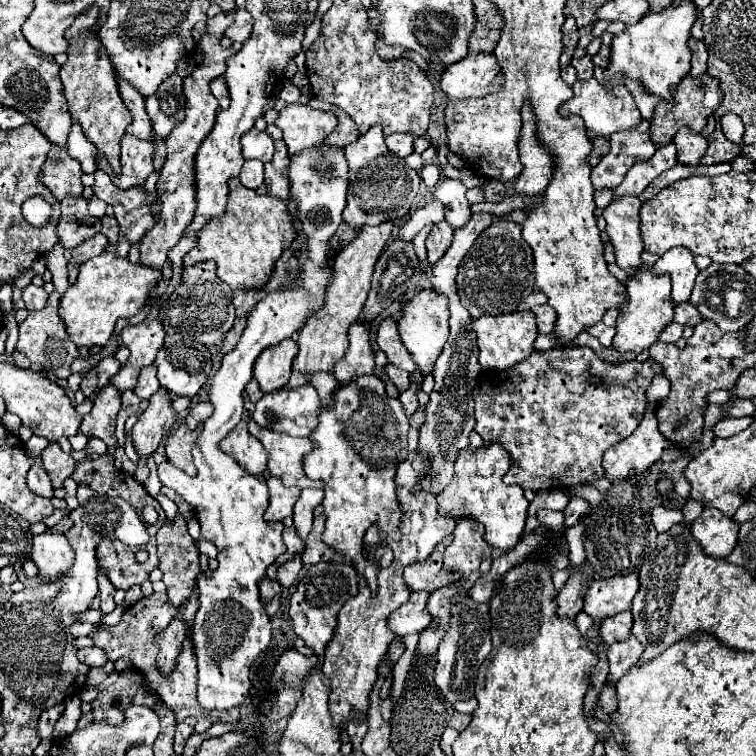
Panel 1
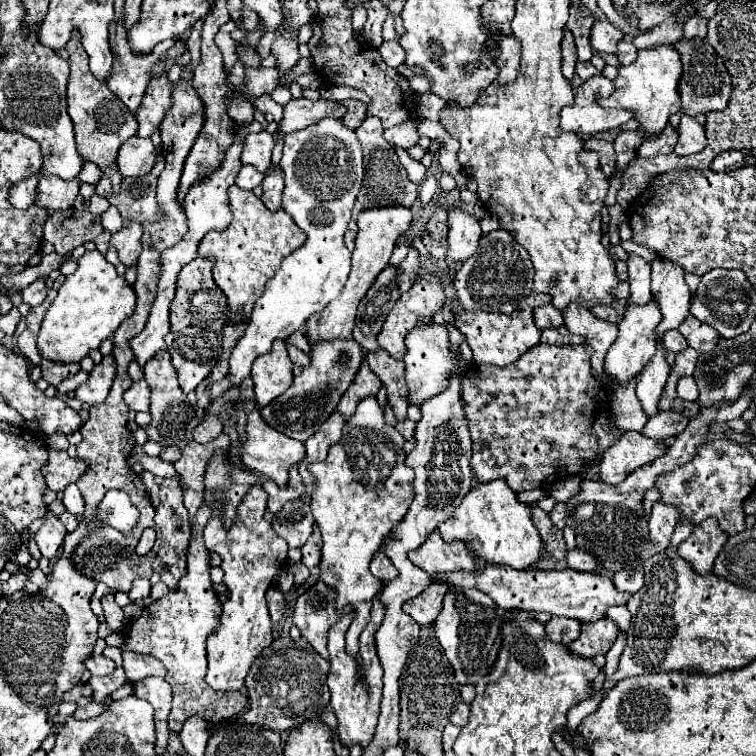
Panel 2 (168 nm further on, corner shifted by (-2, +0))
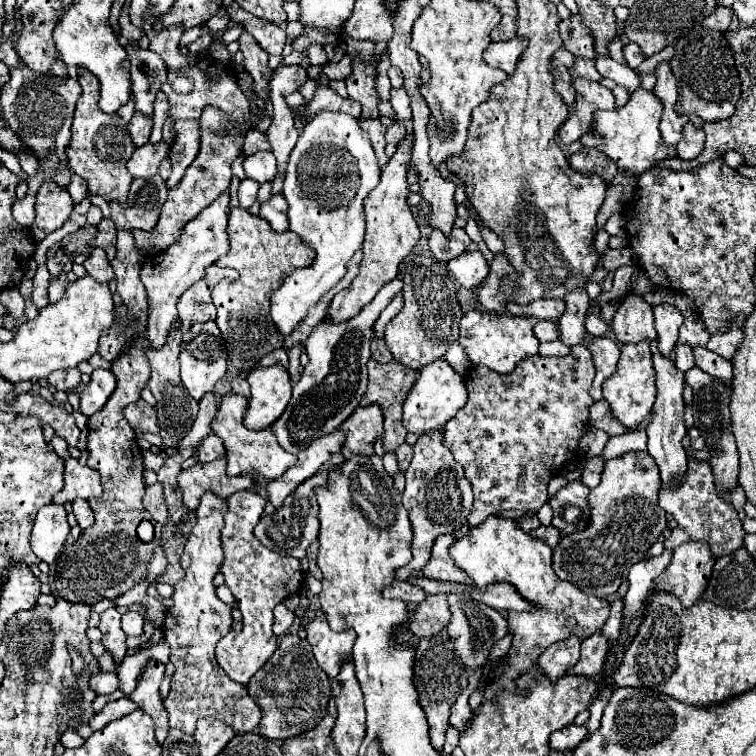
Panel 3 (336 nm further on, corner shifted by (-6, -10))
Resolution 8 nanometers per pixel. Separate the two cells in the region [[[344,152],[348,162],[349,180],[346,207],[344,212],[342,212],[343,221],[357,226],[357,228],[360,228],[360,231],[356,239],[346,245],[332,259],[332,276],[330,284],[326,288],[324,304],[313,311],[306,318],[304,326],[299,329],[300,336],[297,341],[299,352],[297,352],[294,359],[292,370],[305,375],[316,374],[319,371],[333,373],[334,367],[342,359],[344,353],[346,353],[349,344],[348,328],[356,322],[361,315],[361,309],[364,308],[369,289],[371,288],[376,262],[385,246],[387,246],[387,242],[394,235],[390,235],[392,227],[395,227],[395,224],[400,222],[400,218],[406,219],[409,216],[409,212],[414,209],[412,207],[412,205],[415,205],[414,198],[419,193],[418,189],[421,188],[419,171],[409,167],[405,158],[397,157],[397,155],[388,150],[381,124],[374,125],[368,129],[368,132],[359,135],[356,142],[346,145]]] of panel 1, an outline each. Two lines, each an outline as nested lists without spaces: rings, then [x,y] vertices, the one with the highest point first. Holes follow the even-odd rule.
[[[381,124],[374,125],[368,129],[363,135],[359,135],[356,142],[351,145],[346,145],[344,148],[346,160],[348,162],[348,192],[347,202],[344,212],[342,212],[343,221],[350,225],[355,225],[357,228],[362,226],[375,226],[385,221],[400,222],[400,218],[406,219],[409,212],[414,209],[414,198],[418,189],[421,188],[421,177],[419,171],[412,169],[406,163],[405,158],[397,157],[394,153],[388,150],[383,135],[383,126]]]
[[[390,221],[375,226],[362,226],[356,239],[332,259],[332,276],[326,288],[324,304],[313,311],[306,318],[304,326],[299,329],[299,352],[294,359],[292,370],[305,375],[319,371],[333,373],[334,367],[348,349],[348,328],[361,315],[371,288],[376,262],[394,235],[390,235],[392,227],[395,227],[395,224]]]

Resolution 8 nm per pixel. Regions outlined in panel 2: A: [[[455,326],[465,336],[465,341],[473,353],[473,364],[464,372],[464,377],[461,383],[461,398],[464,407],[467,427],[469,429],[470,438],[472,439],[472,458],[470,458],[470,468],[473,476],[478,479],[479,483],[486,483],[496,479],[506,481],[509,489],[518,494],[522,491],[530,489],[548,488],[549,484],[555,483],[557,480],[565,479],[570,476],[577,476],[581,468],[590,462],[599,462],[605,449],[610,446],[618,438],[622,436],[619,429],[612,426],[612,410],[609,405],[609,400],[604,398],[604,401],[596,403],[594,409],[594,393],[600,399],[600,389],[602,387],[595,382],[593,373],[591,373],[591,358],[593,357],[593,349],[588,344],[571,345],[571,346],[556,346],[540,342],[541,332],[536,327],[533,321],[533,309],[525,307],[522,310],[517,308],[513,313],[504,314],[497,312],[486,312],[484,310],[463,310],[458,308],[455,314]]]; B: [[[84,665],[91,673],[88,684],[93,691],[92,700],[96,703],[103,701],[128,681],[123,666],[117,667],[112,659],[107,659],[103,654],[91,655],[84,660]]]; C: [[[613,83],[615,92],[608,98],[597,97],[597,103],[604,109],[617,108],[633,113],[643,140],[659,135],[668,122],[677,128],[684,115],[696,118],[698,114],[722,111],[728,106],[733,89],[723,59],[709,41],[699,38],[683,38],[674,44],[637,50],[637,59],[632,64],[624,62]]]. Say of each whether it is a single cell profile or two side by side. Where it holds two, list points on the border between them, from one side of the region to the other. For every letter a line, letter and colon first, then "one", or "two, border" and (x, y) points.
A: two, border (540, 342), (524, 352), (515, 361), (505, 366), (491, 363), (474, 363)
B: two, border (117, 667), (106, 675), (91, 675)
C: two, border (673, 44), (681, 63), (681, 73), (677, 81), (680, 107), (668, 119), (669, 121)

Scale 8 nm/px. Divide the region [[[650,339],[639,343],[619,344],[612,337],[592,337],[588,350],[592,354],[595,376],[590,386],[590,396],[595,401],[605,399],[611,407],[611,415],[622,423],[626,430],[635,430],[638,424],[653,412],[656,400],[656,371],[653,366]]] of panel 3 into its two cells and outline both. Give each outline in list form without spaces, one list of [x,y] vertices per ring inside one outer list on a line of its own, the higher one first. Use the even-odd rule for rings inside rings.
[[[592,337],[588,343],[595,366],[595,376],[590,386],[590,396],[595,401],[603,399],[603,381],[614,374],[621,355],[621,344],[612,337]]]
[[[642,339],[639,343],[621,344],[616,371],[602,384],[603,398],[611,407],[611,415],[622,423],[626,430],[635,430],[637,425],[653,412],[657,388],[650,343],[650,339]]]

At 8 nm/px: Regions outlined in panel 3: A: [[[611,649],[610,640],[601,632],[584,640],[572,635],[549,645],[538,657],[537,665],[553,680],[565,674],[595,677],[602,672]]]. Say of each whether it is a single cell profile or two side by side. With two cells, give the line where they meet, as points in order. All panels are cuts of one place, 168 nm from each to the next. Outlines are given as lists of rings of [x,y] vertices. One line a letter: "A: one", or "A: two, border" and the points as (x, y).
A: two, border (583, 640), (580, 643), (579, 659), (567, 673)

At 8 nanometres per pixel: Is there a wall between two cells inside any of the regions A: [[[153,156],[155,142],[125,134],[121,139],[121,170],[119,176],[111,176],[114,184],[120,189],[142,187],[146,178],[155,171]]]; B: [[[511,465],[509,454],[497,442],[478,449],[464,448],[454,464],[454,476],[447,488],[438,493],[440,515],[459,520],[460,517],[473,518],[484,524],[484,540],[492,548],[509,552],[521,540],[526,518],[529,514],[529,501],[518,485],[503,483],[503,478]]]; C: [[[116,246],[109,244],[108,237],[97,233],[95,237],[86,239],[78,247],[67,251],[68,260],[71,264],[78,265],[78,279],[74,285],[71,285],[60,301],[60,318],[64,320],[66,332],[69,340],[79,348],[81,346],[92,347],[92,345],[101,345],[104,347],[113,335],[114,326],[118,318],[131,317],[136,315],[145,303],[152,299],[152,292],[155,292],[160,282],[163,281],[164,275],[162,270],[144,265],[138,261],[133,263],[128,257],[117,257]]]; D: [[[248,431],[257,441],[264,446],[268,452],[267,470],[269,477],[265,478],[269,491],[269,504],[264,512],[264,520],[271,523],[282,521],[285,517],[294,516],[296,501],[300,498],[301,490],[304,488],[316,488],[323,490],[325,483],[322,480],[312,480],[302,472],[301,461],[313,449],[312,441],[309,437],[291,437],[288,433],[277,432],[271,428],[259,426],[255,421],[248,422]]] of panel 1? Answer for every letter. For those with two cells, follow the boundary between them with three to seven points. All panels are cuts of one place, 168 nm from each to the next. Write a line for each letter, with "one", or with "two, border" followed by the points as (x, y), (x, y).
A: one
B: one
C: two, border (109, 244), (100, 254), (78, 265)
D: two, border (269, 476), (276, 476), (285, 486), (301, 489)

